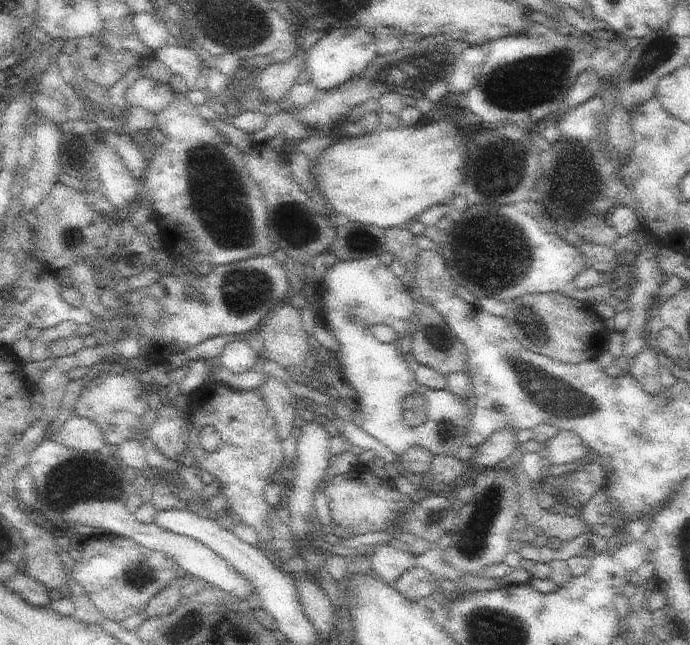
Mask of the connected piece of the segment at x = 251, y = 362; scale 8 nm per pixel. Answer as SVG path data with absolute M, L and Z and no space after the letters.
M238 337L226 344L226 349L220 354L220 364L233 374L243 374L253 371L257 358L260 357L248 342L248 337Z

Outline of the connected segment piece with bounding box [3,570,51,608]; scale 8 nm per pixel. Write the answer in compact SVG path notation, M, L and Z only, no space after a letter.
M24 570L9 578L3 585L33 606L40 606L40 608L51 606L50 590Z

